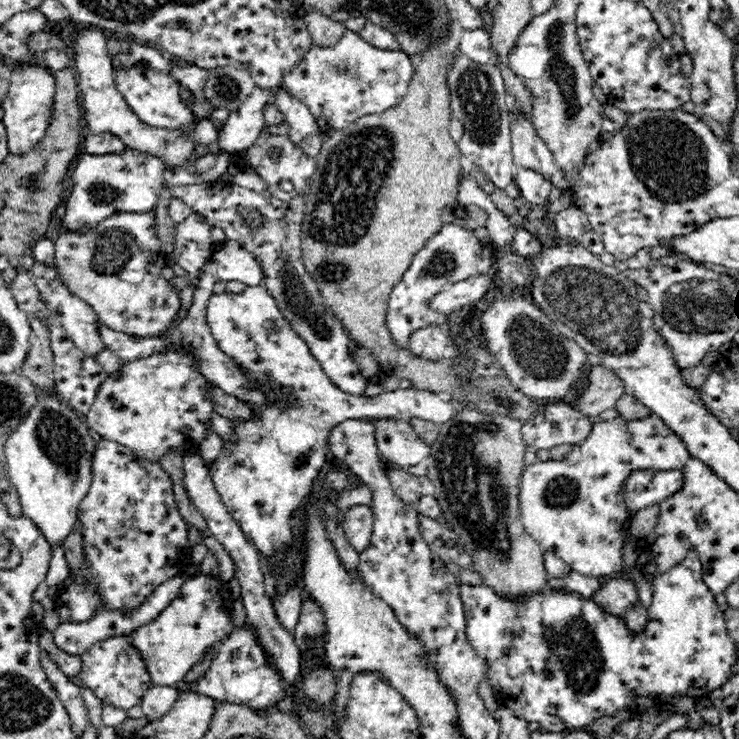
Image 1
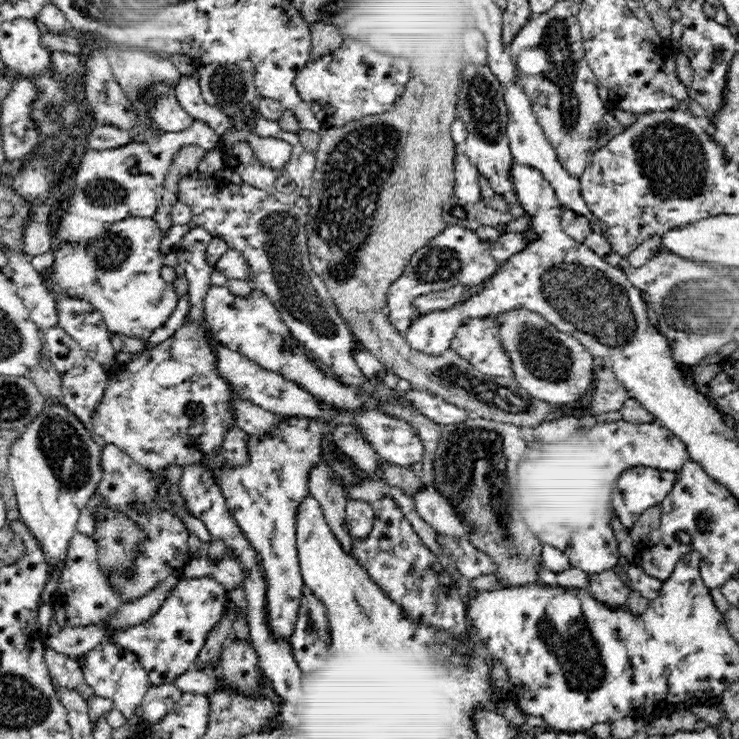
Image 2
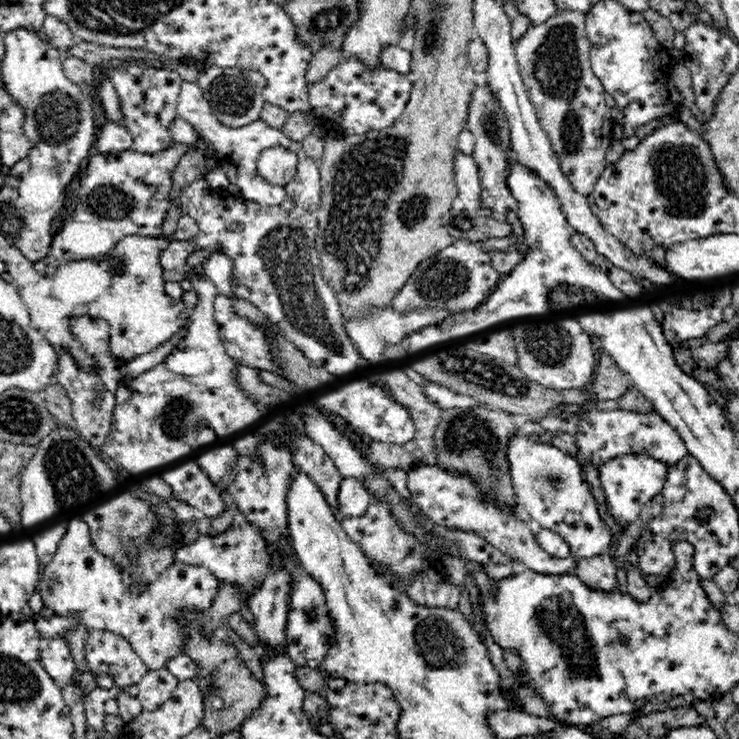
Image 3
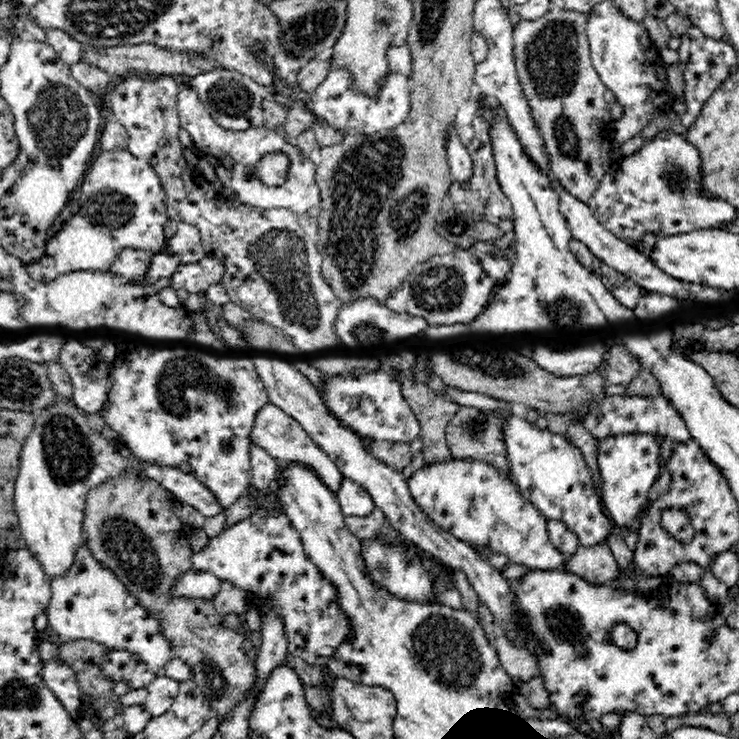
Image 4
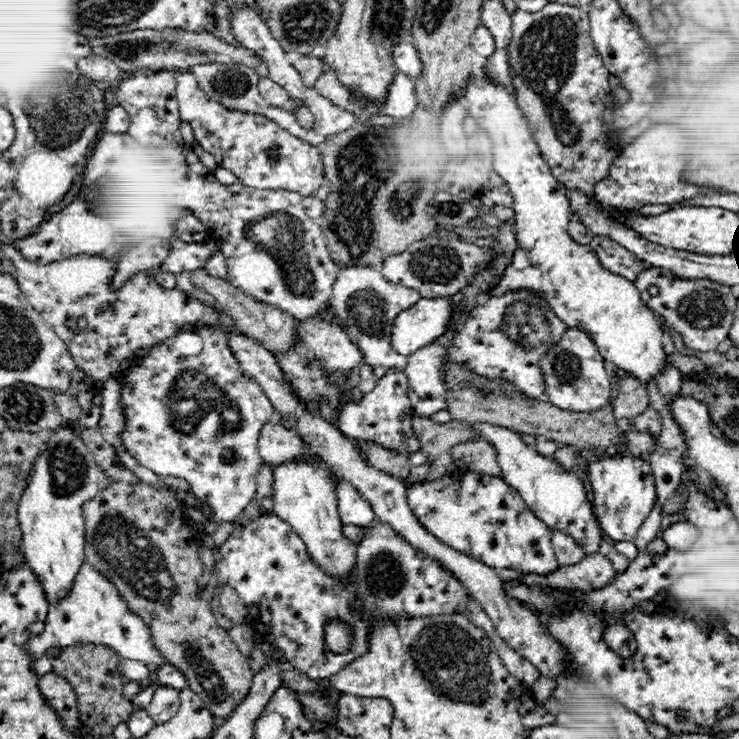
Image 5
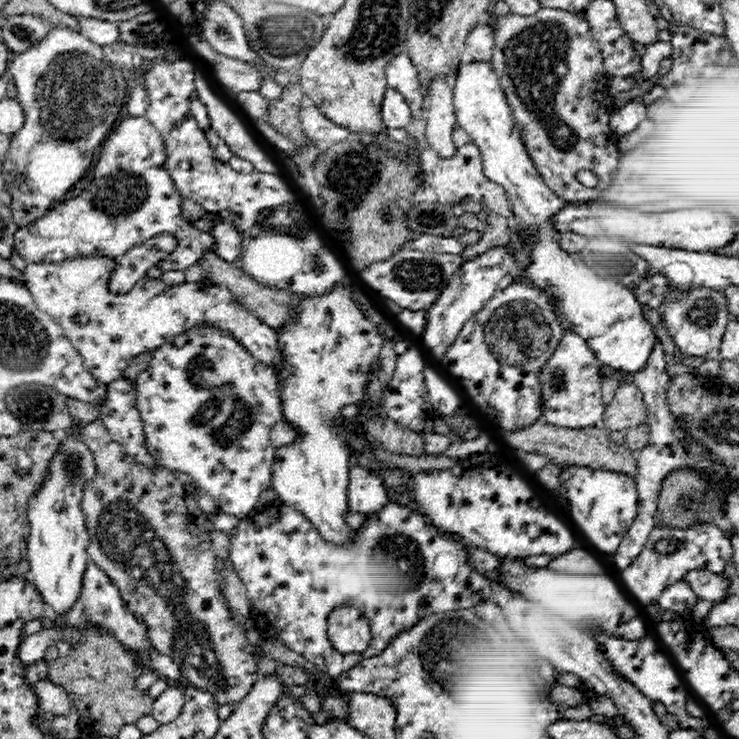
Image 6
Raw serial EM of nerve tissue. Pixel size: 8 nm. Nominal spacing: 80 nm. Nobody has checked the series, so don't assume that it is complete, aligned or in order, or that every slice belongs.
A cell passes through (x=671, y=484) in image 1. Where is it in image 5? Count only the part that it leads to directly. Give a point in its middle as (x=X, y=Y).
(x=624, y=489)

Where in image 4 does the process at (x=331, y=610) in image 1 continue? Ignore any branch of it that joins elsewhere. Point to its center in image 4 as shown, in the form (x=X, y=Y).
(x=453, y=697)

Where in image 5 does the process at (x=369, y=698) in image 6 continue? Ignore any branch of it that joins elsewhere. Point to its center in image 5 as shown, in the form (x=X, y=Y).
(x=370, y=721)

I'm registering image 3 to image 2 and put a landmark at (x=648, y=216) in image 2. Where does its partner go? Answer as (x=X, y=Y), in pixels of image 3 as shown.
(x=655, y=237)

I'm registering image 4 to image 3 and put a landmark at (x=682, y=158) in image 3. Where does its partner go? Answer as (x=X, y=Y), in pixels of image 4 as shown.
(x=678, y=160)

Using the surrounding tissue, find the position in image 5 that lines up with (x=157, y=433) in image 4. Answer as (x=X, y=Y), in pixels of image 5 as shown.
(x=158, y=447)

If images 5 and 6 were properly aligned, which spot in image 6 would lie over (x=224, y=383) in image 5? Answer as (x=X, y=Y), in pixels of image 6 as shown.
(x=234, y=375)

